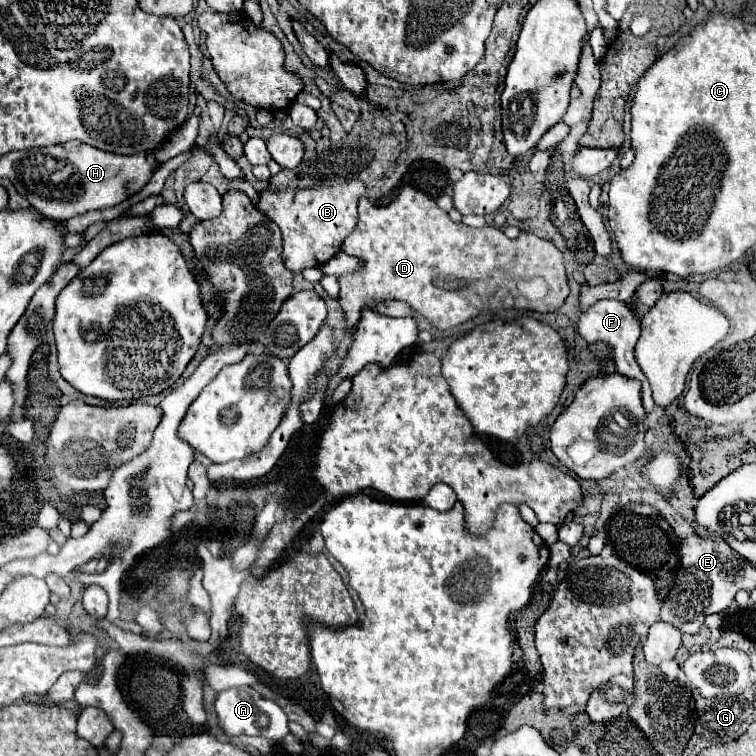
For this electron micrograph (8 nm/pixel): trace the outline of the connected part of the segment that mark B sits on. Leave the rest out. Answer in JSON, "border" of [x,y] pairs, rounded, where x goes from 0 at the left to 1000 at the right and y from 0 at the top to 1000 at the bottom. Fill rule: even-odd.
{"border":[[[479,239],[450,242],[439,247],[413,247],[413,250],[368,250],[352,247],[344,258],[341,276],[357,287],[373,306],[373,343],[384,358],[402,358],[407,353],[426,353],[451,332],[455,313],[471,298],[471,271],[481,258]]]}

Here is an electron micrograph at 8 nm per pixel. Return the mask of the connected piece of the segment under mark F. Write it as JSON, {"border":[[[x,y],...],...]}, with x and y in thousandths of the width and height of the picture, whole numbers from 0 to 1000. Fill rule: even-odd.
{"border":[[[799,396],[799,398],[791,398],[788,403],[783,403],[780,409],[775,409],[765,425],[765,440],[778,451],[778,454],[802,454],[810,464],[810,472],[812,472],[812,480],[815,480],[815,491],[820,496],[828,496],[828,499],[836,499],[836,501],[844,501],[849,504],[849,530],[852,530],[852,541],[860,544],[865,538],[865,530],[862,530],[862,517],[860,517],[860,509],[854,504],[854,499],[849,499],[849,491],[839,475],[839,456],[844,451],[844,443],[847,443],[847,425],[839,414],[839,409],[831,403],[831,401],[823,401],[823,398],[810,398],[810,396]]]}

